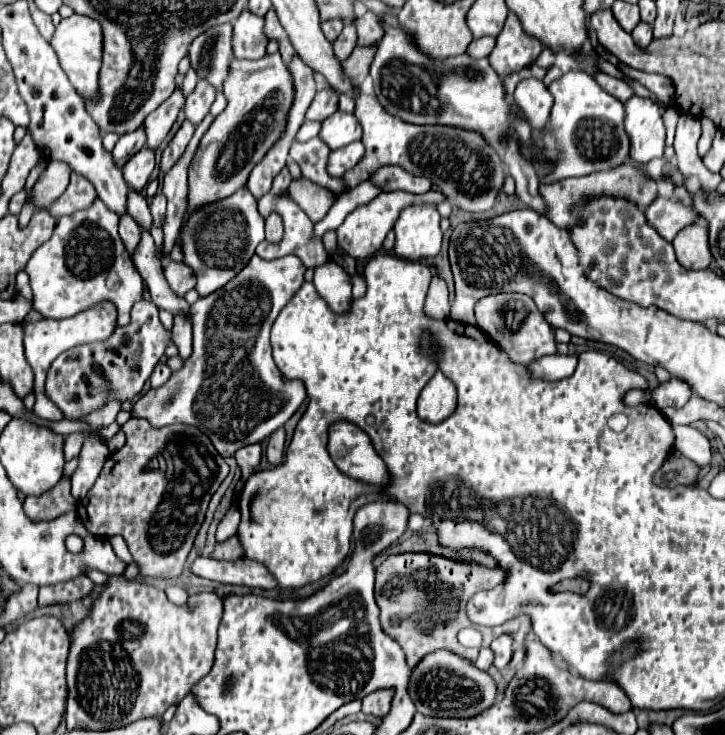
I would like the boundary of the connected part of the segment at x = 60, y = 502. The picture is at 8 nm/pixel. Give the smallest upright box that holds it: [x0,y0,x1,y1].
[24,479,76,523]

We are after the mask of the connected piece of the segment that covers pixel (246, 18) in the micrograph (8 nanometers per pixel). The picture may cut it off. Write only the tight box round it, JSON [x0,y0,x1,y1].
[234,9,268,59]

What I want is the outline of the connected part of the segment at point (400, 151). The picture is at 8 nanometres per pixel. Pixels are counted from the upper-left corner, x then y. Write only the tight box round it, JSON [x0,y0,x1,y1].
[344,95,504,213]

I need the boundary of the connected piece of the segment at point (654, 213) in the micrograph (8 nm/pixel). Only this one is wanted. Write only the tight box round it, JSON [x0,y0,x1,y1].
[646,197,700,241]

